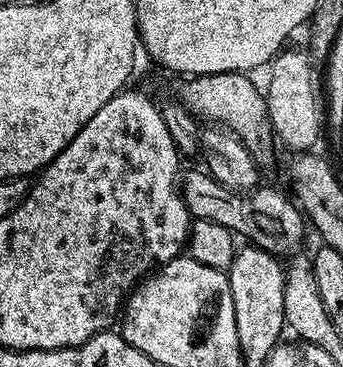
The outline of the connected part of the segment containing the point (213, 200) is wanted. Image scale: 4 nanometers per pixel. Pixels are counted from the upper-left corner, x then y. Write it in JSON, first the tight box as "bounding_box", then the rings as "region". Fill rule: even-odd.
{"bounding_box":[180,169,308,257],"region":[[[205,169],[184,175],[180,179],[182,199],[194,219],[216,221],[216,225],[224,225],[224,229],[233,231],[235,236],[242,238],[243,235],[253,246],[279,257],[293,256],[301,248],[298,246],[302,243],[302,234],[308,227],[303,212],[287,192],[286,196],[274,187],[259,185],[252,191],[239,193],[216,182]]]}

